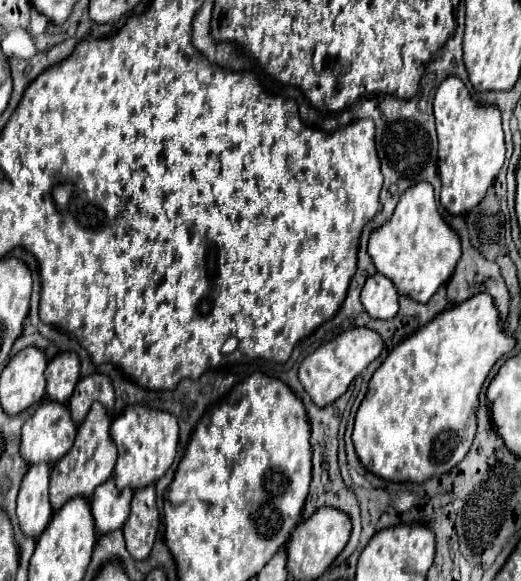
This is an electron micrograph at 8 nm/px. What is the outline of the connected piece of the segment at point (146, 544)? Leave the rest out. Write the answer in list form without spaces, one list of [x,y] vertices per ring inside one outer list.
[[[155,486],[135,490],[129,520],[123,526],[127,550],[135,560],[145,560],[153,548],[159,526],[159,512],[155,504]]]

